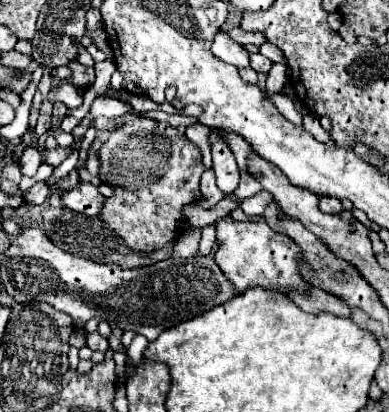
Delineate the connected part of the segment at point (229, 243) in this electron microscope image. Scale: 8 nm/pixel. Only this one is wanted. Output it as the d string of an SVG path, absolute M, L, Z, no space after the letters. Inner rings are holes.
M223 217L217 221L217 241L219 251L213 255L215 263L221 267L225 277L235 287L235 293L243 293L249 287L263 287L267 291L287 295L289 289L299 293L307 293L309 283L299 273L299 261L303 257L301 249L293 239L275 233L263 219L259 221L231 221L231 217Z

